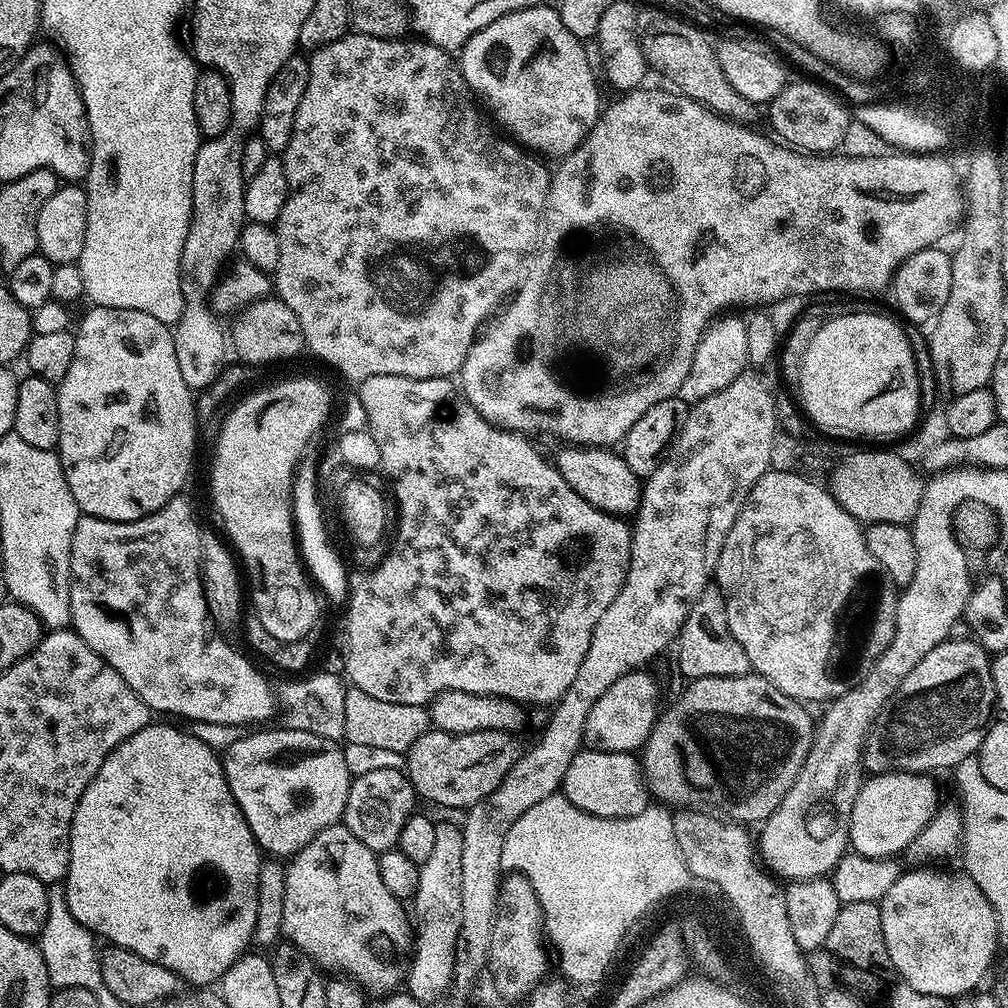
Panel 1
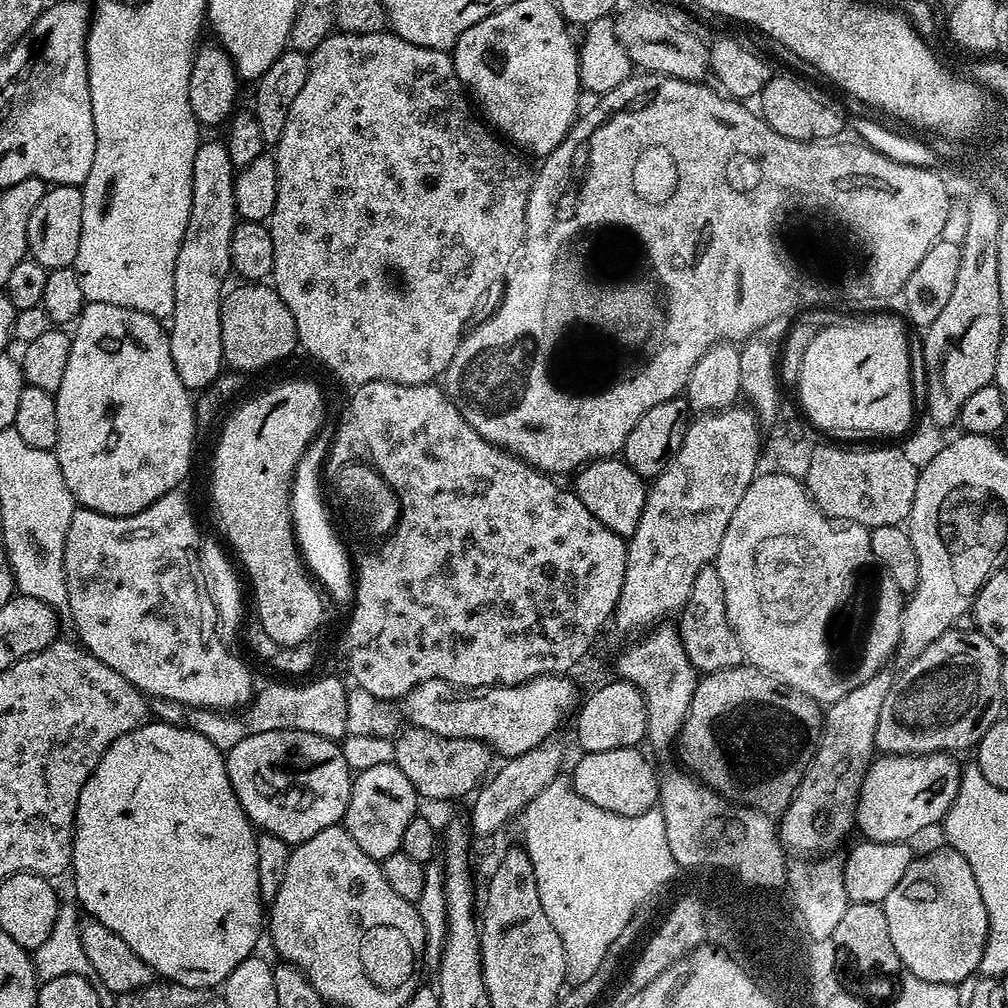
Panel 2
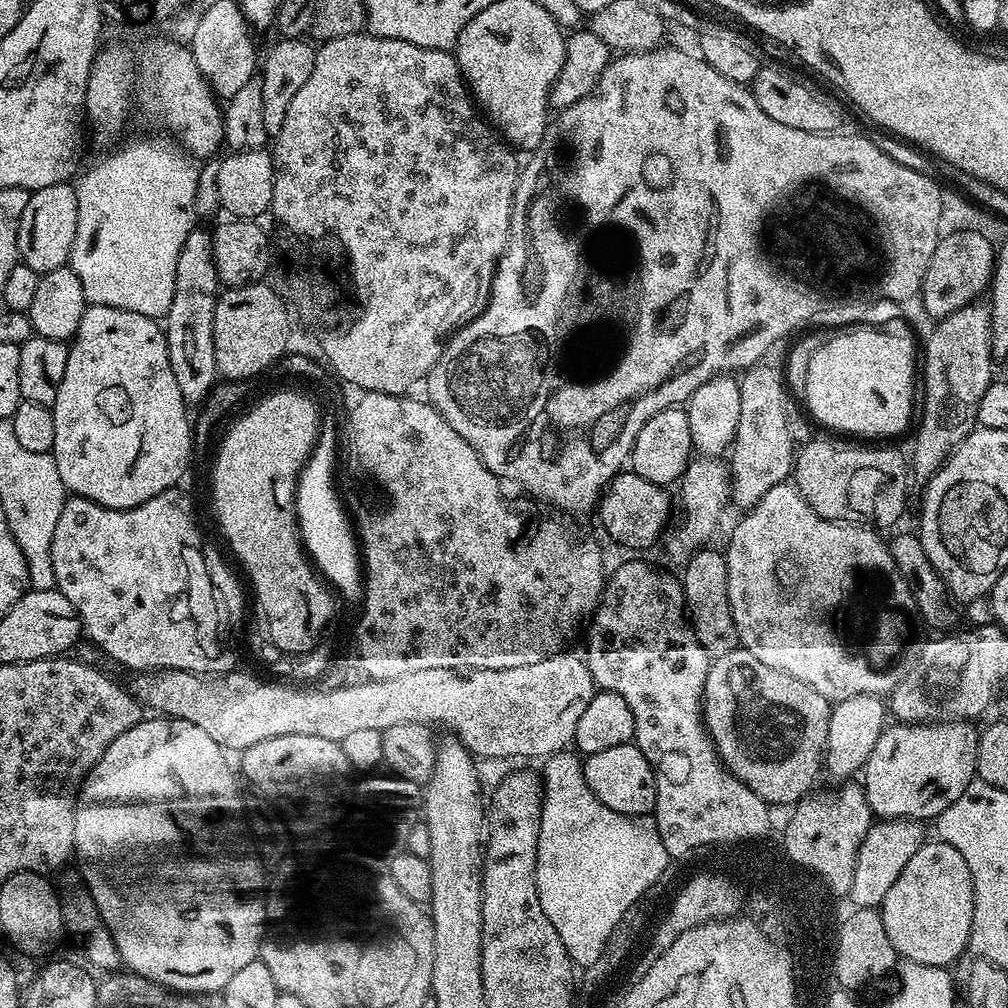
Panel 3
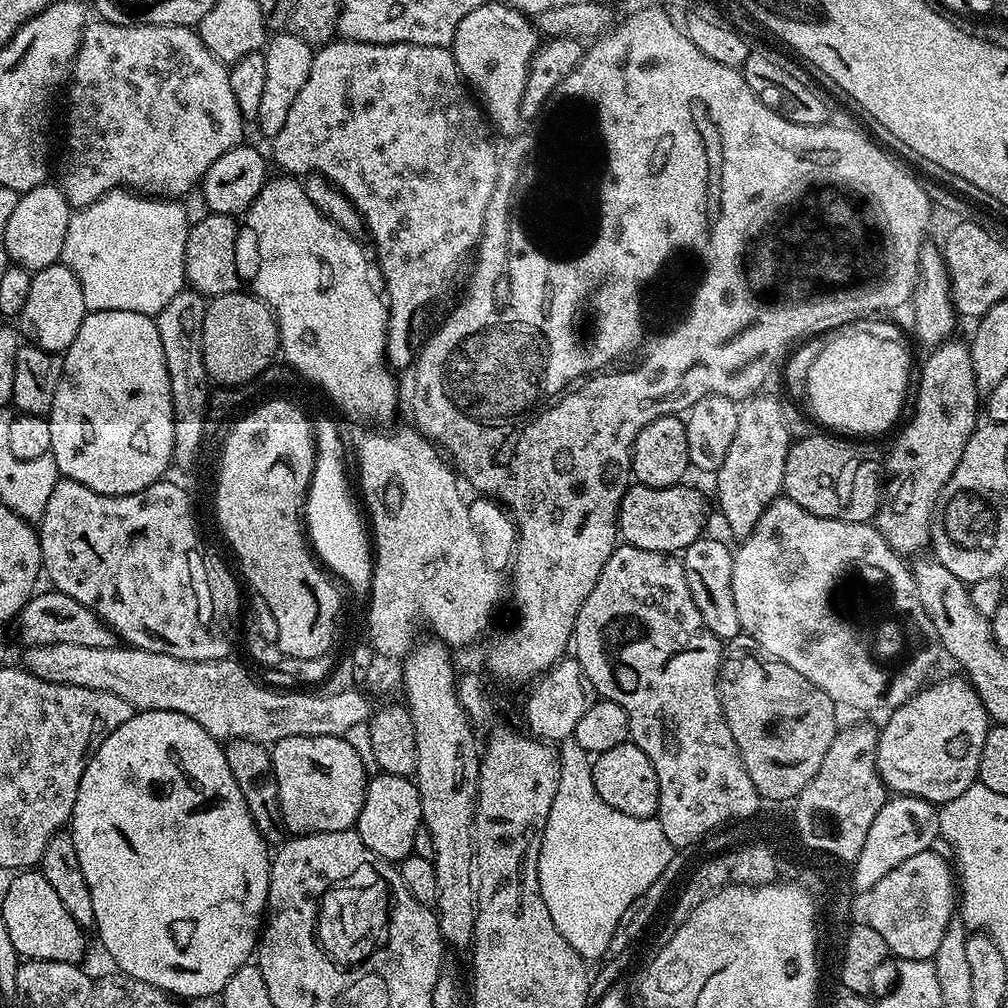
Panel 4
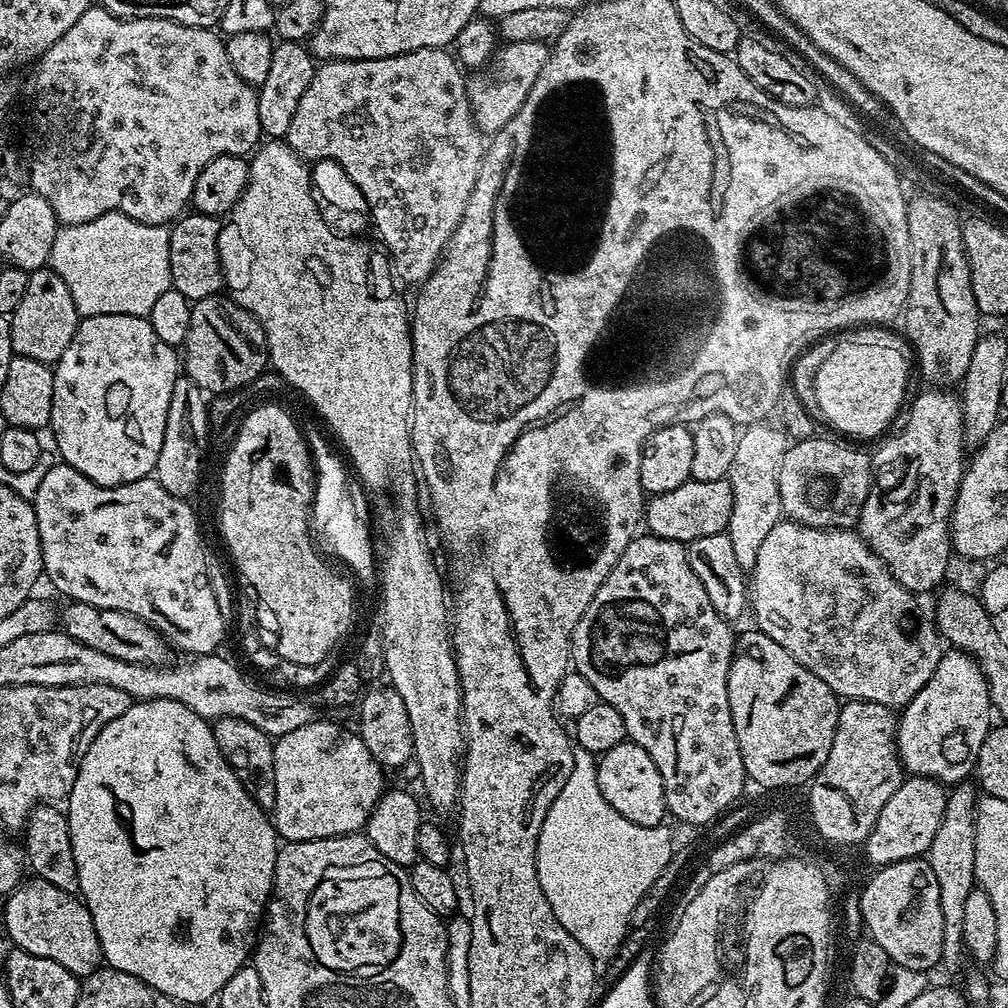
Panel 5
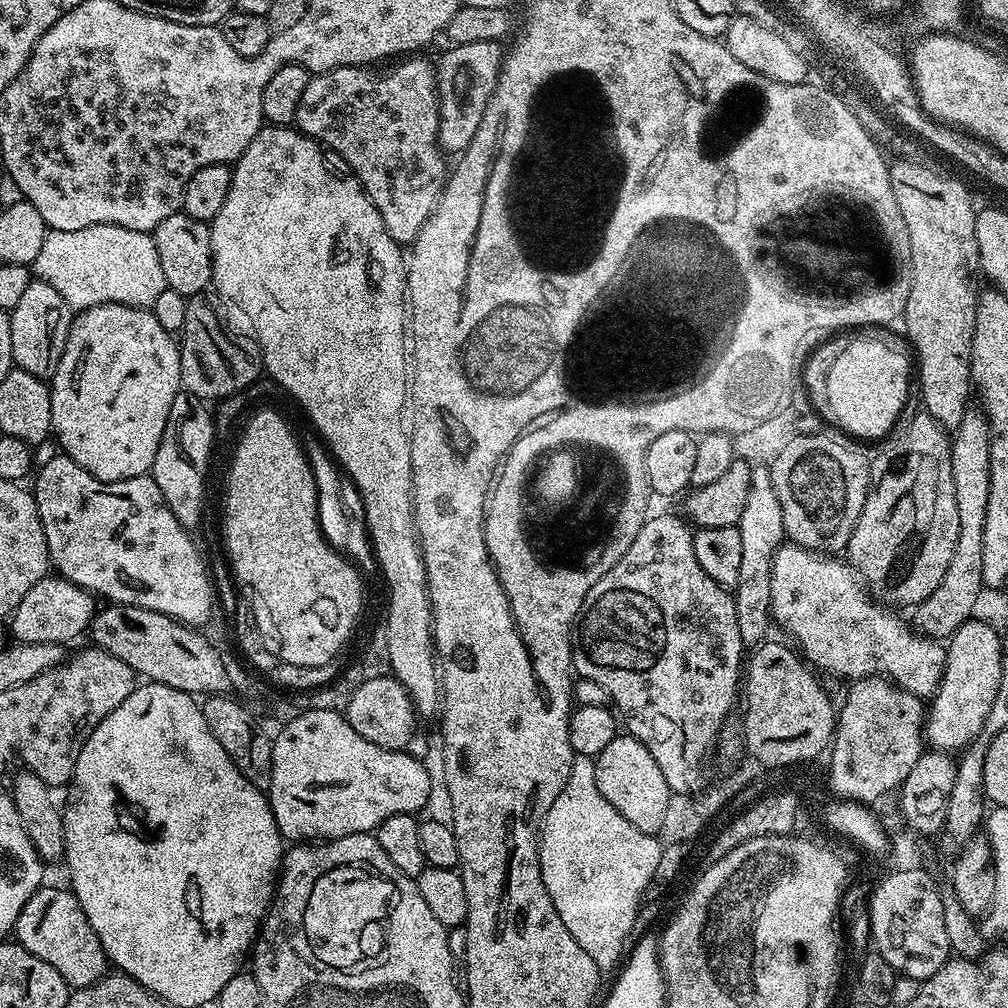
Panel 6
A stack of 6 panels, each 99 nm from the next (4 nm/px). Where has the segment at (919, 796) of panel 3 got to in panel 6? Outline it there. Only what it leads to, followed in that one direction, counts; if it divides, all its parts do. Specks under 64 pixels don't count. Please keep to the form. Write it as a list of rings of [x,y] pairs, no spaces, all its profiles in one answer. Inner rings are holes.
[[[976,619],[958,626],[946,644],[944,677],[926,708],[924,735],[935,751],[959,753],[978,736],[998,692],[1002,666],[1002,636],[999,631]]]

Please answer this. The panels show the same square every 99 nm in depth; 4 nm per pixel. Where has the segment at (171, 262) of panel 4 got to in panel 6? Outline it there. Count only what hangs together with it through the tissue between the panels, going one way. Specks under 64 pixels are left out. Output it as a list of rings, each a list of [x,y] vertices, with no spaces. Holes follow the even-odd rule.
[[[95,224],[94,226],[86,226],[86,230],[70,230],[69,232],[66,230],[48,231],[46,238],[42,242],[42,250],[38,250],[38,258],[30,267],[35,279],[54,286],[54,290],[58,290],[58,294],[62,294],[62,298],[66,298],[66,302],[73,313],[85,312],[88,308],[93,308],[99,304],[125,304],[131,308],[151,309],[154,298],[158,298],[158,294],[162,294],[162,290],[166,286],[164,275],[162,274],[162,266],[158,262],[158,250],[154,250],[154,242],[151,235],[146,232],[125,232],[122,226],[110,226],[109,224]]]

